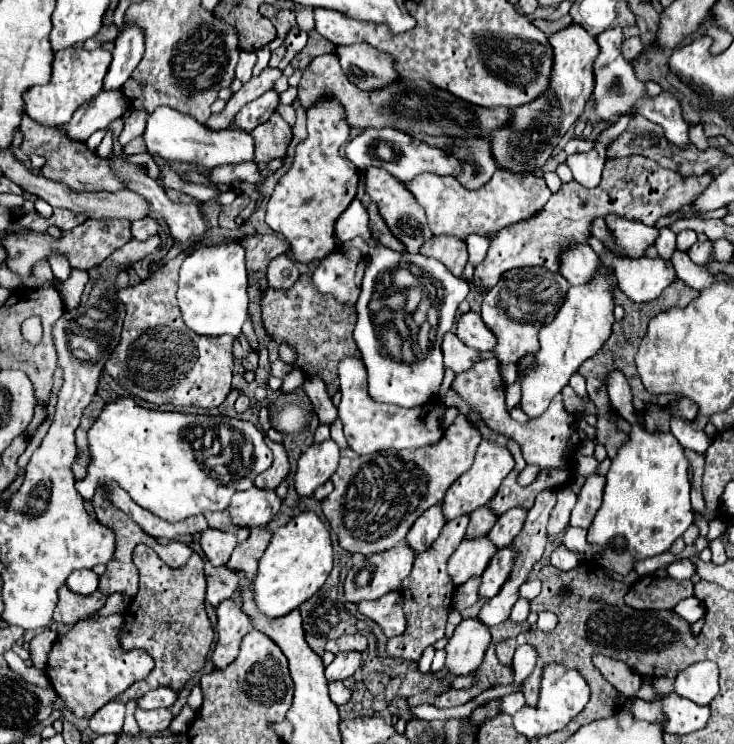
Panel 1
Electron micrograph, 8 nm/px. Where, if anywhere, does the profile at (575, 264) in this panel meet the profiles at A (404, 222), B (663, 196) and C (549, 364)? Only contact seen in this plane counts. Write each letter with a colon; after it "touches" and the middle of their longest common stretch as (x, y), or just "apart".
A: apart
B: touches (566, 249)
C: touches (589, 280)

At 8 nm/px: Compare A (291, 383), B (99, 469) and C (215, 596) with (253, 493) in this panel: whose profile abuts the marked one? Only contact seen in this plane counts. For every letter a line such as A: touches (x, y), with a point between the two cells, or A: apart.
A: apart
B: touches (233, 494)
C: apart

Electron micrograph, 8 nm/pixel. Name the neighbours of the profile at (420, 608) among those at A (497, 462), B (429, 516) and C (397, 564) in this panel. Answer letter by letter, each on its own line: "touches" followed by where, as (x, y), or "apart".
A: touches (458, 517)
B: touches (433, 540)
C: touches (409, 572)

